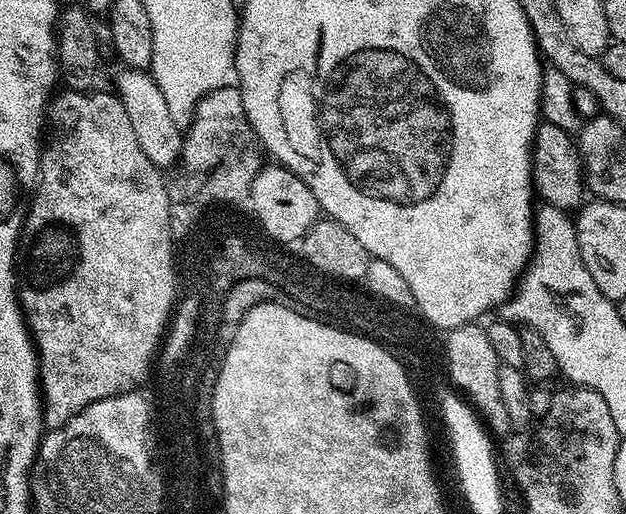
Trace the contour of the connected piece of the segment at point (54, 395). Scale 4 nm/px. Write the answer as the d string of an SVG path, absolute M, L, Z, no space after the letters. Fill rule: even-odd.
M63 90L58 93L50 101L46 119L51 128L51 141L46 141L45 147L39 154L39 179L33 185L33 191L29 196L29 203L25 208L23 217L23 231L19 238L19 246L17 249L17 291L19 294L19 306L23 309L23 319L27 322L27 328L31 332L31 338L35 341L35 351L39 354L39 382L41 385L41 399L43 401L43 423L48 429L58 430L65 426L65 422L69 422L77 414L81 414L81 410L85 410L85 406L89 406L93 402L101 402L101 398L113 398L125 394L125 390L131 390L132 384L140 380L146 370L152 370L153 361L156 359L157 353L164 341L167 330L167 307L171 304L171 261L168 255L168 230L167 230L167 205L166 199L169 196L167 192L167 180L164 173L157 166L153 166L153 162L149 162L149 158L145 158L145 150L141 150L141 146L137 146L137 134L133 134L133 125L129 122L129 114L125 114L125 106L119 101L118 95L107 92L99 92L100 90L92 90L89 92L73 92Z

